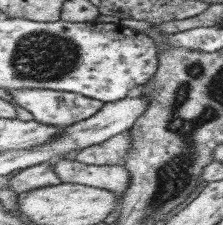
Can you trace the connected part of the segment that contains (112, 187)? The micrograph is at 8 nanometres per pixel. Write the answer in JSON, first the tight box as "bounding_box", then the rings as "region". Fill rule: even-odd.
{"bounding_box":[54,159,130,198],"region":[[[54,159],[55,174],[61,183],[77,183],[112,192],[118,198],[127,191],[130,172],[122,165],[89,165],[74,159]]]}

